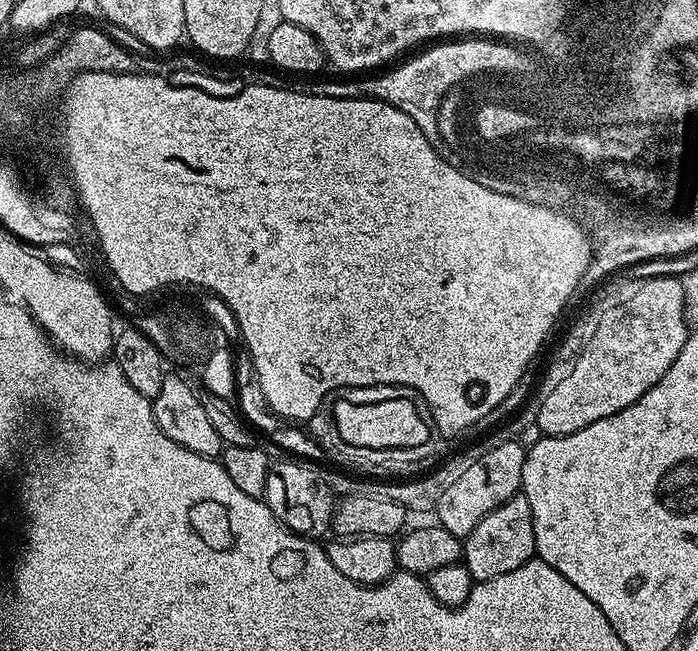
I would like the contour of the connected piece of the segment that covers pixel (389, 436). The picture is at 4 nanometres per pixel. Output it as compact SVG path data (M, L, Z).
M399 378L394 382L384 380L374 386L362 386L358 389L357 400L340 400L333 408L330 408L330 416L336 425L338 434L346 442L354 446L422 446L422 442L434 440L434 433L430 432L428 420L426 420L426 404L424 398L416 398L416 394L404 386Z

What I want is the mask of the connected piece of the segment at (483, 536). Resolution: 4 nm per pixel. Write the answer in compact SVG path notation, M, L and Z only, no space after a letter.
M523 494L511 496L506 502L502 502L502 506L490 510L490 514L486 514L486 518L482 518L482 522L478 522L478 526L474 526L474 530L470 530L470 534L462 540L462 563L468 567L473 581L476 582L498 578L498 574L510 574L510 570L518 570L518 566L535 556L534 518L530 502Z

